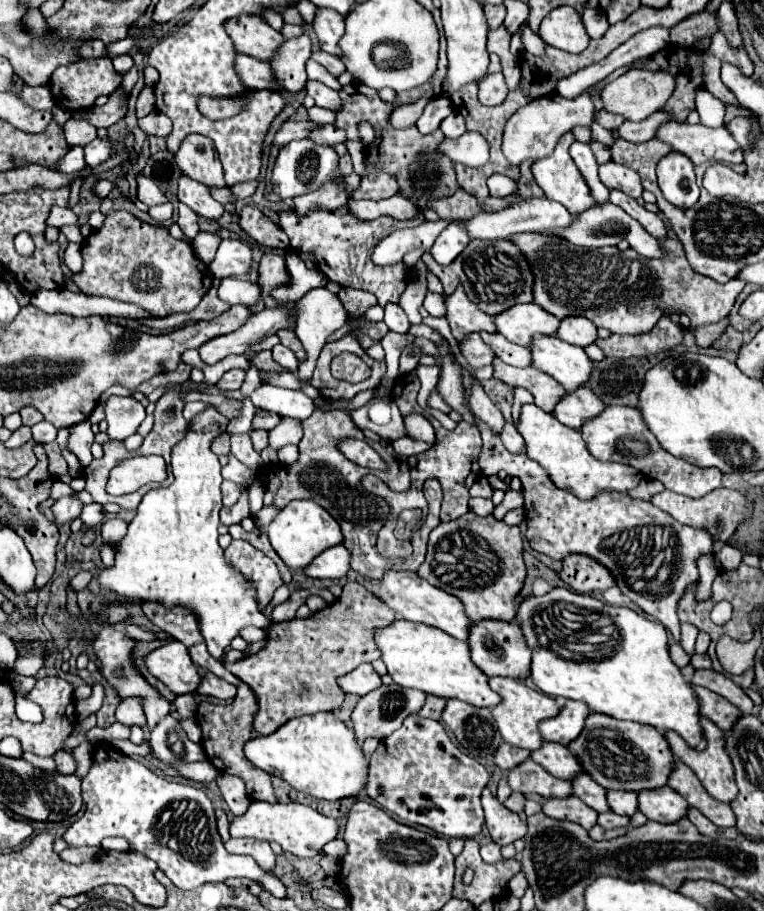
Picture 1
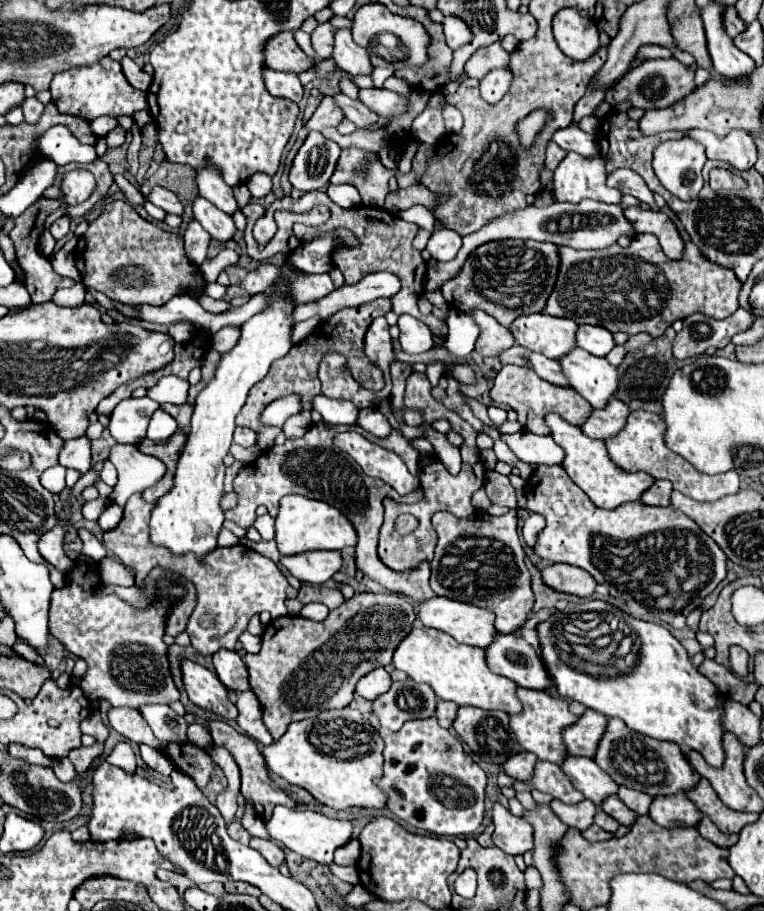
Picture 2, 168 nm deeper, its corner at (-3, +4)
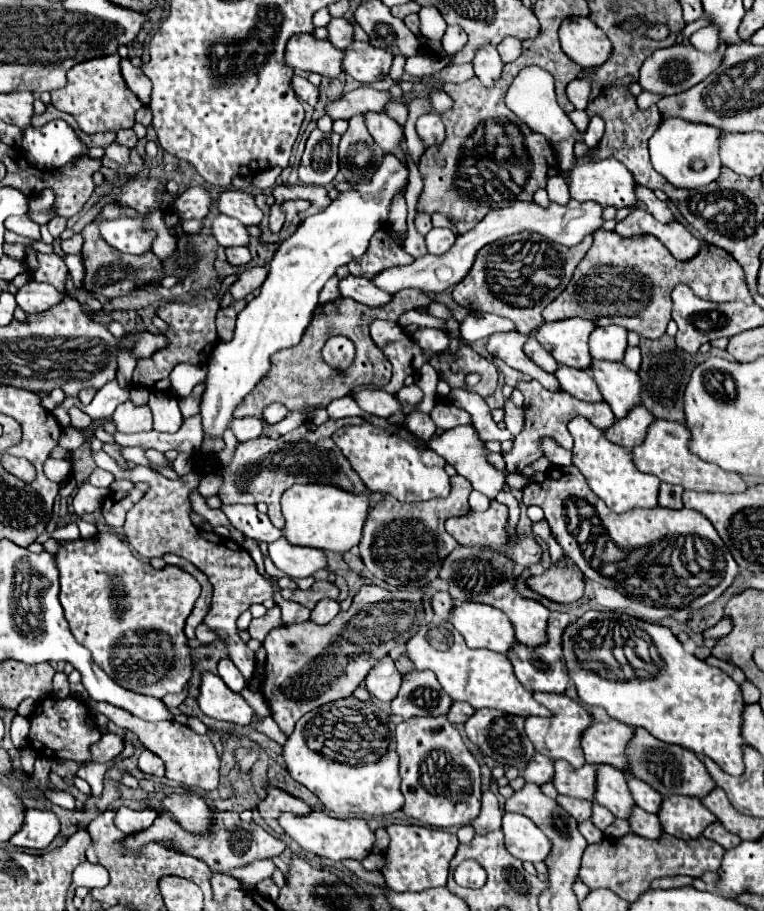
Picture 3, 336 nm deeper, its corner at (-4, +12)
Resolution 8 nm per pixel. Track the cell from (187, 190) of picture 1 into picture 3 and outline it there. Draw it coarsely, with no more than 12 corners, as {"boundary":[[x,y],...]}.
{"boundary":[[219,214],[213,234],[223,248],[249,246],[247,228]]}

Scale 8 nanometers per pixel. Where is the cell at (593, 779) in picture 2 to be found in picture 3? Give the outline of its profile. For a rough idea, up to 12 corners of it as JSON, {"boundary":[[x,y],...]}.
{"boundary":[[597,766],[595,800],[615,818],[629,820],[635,800],[627,778],[613,766]]}

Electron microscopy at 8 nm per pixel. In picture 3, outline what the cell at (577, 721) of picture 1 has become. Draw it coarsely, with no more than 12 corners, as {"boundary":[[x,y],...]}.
{"boundary":[[595,722],[581,740],[589,764],[629,772],[633,728]]}

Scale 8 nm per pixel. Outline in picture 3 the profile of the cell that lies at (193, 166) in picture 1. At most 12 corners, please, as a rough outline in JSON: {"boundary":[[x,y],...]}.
{"boundary":[[251,194],[219,196],[219,210],[245,226],[259,226],[263,212]]}

